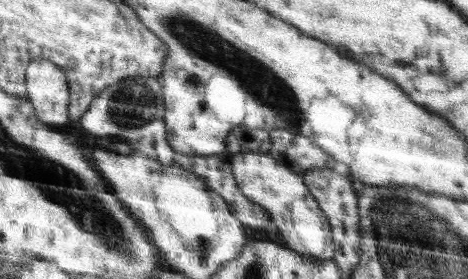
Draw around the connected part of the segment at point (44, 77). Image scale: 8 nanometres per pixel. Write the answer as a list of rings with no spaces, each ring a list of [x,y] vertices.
[[[35,60],[28,70],[27,82],[39,120],[53,126],[71,120],[71,88],[67,71],[51,60]]]

